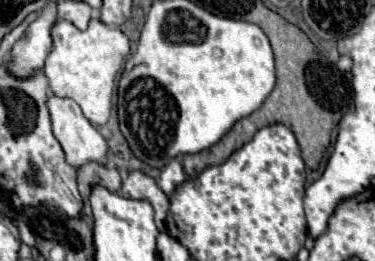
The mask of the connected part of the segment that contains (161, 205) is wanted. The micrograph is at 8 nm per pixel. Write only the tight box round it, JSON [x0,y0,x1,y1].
[121,170,169,230]

